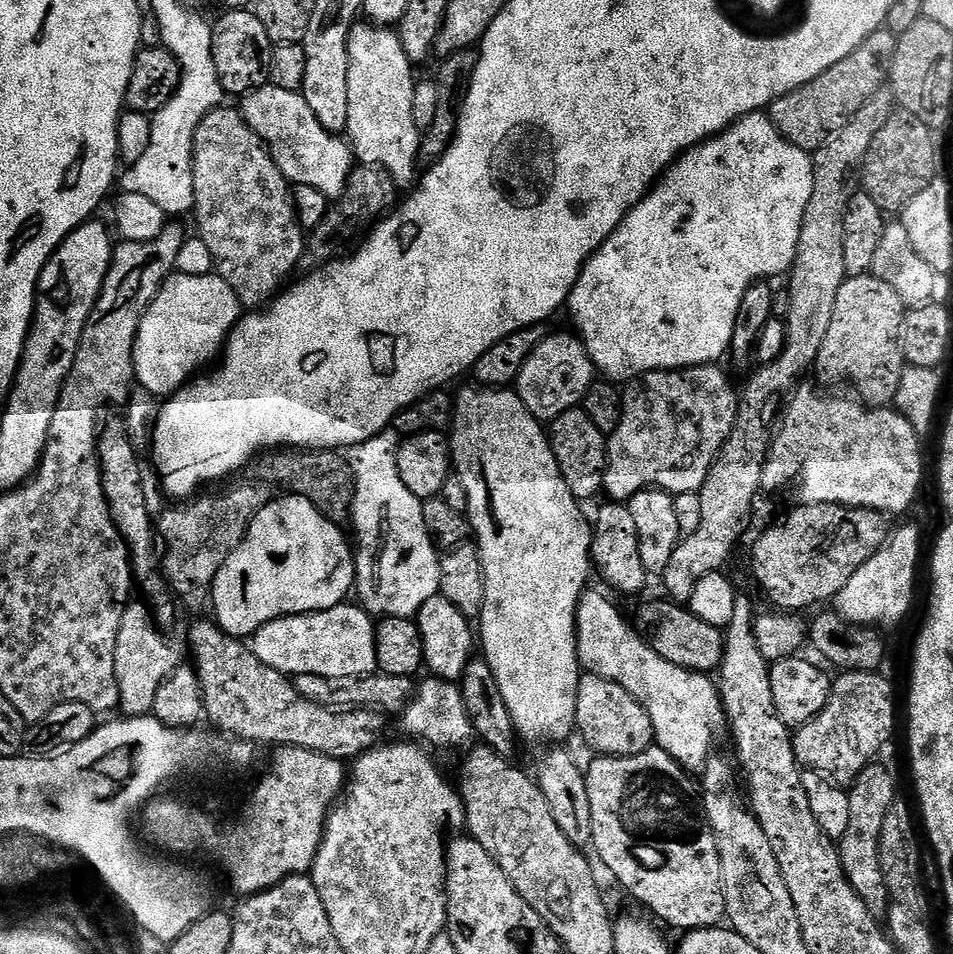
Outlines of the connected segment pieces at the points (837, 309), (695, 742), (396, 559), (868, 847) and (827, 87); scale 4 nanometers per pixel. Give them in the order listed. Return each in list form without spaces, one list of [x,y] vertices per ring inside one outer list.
[[[874,275],[849,276],[838,299],[834,301],[834,315],[830,330],[822,341],[822,350],[814,365],[815,375],[840,384],[852,380],[852,388],[865,405],[882,408],[891,405],[898,394],[906,361],[900,352],[900,331],[906,306],[898,293]]]
[[[585,591],[580,597],[580,606],[576,611],[576,645],[581,669],[593,676],[618,682],[618,686],[625,688],[642,705],[646,714],[650,714],[655,747],[666,750],[666,754],[670,754],[689,773],[699,773],[713,755],[716,735],[726,728],[726,713],[724,704],[720,701],[717,681],[703,672],[691,672],[674,666],[674,662],[666,662],[666,658],[659,656],[637,629],[636,633],[620,617],[619,610],[602,593],[592,591]]]
[[[385,430],[351,449],[346,456],[356,479],[350,517],[350,524],[356,527],[355,543],[358,545],[358,551],[355,553],[354,592],[355,595],[360,595],[359,603],[364,611],[376,618],[415,617],[416,613],[422,610],[422,606],[426,606],[426,602],[430,602],[430,598],[437,596],[440,591],[441,553],[426,530],[423,503],[414,494],[410,494],[410,490],[406,490],[406,482],[402,482],[402,474],[398,474],[396,452],[400,448],[401,439],[396,432]]]
[[[873,762],[863,768],[858,778],[853,780],[847,789],[850,798],[850,823],[846,834],[838,842],[842,870],[856,890],[858,898],[866,902],[870,914],[877,918],[887,917],[890,907],[890,897],[886,878],[882,874],[880,861],[880,839],[882,838],[882,825],[886,822],[886,814],[890,814],[890,806],[898,798],[896,780],[892,772],[881,762]]]
[[[881,30],[870,34],[858,50],[846,54],[842,62],[834,62],[830,70],[818,74],[797,92],[786,94],[770,105],[772,124],[794,146],[804,152],[815,153],[826,142],[836,139],[837,135],[858,110],[866,105],[874,94],[889,83],[891,67],[898,37],[893,32]]]

